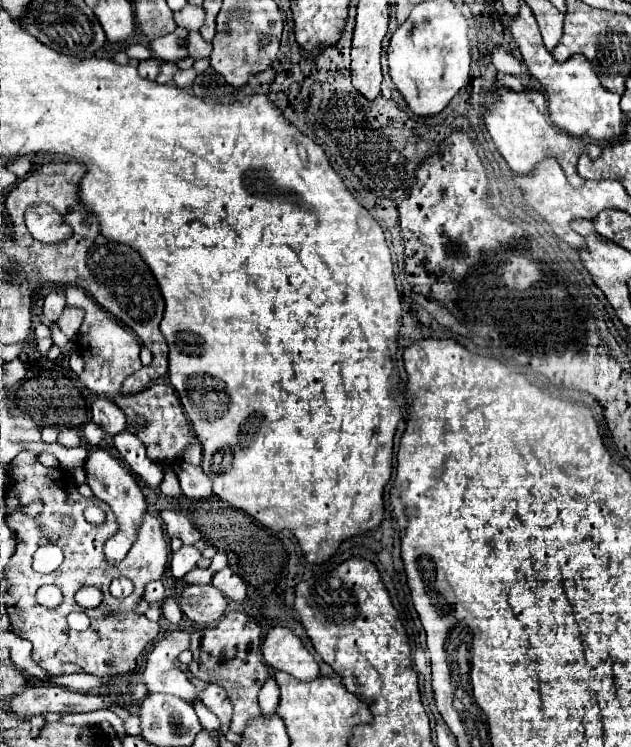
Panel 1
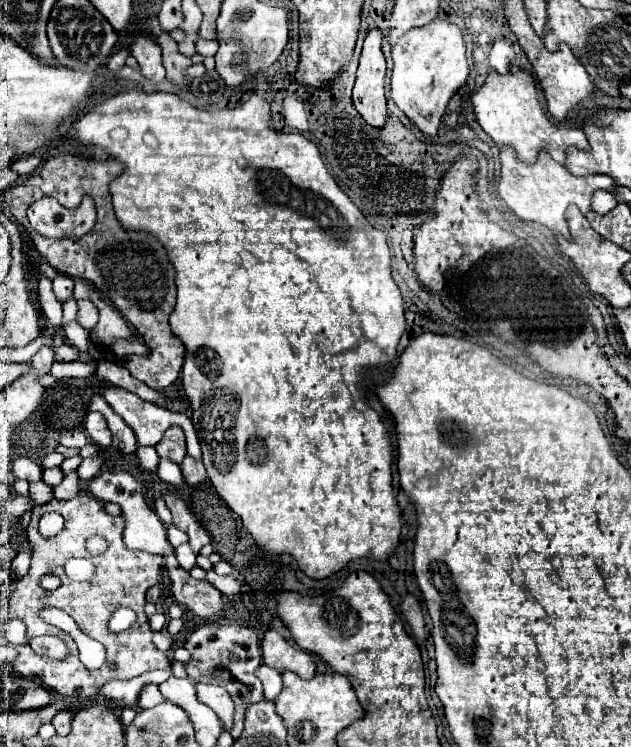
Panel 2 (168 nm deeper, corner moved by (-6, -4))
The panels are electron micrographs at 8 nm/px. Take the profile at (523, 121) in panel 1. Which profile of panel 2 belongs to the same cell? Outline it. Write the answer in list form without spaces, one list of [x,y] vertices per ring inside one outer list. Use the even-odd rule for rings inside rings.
[[[512,71],[508,75],[490,73],[486,83],[472,95],[474,113],[480,127],[494,139],[498,147],[510,147],[516,151],[516,157],[526,163],[534,163],[540,151],[548,151],[558,163],[564,165],[568,147],[588,149],[588,141],[582,129],[574,127],[574,133],[562,125],[554,125],[538,97],[536,83],[526,71]]]

